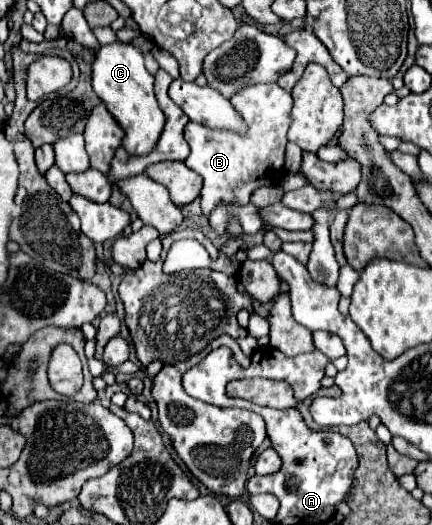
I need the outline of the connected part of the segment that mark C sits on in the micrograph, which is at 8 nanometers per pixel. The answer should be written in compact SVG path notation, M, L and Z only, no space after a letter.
M116 41L112 45L104 45L96 53L96 61L94 61L92 69L94 69L92 87L94 87L96 95L104 101L110 115L124 129L122 147L126 149L126 153L130 157L148 155L154 149L154 145L162 133L164 113L160 111L158 101L154 97L154 91L152 91L154 77L146 71L140 49L132 47L130 43L120 43L120 41Z

